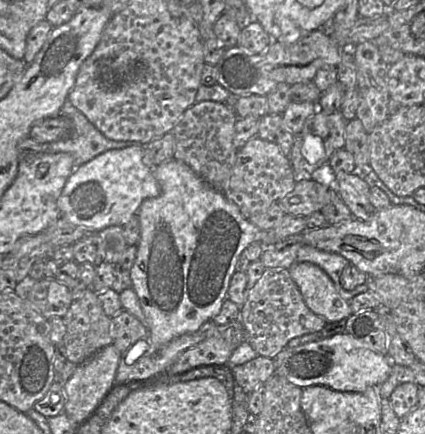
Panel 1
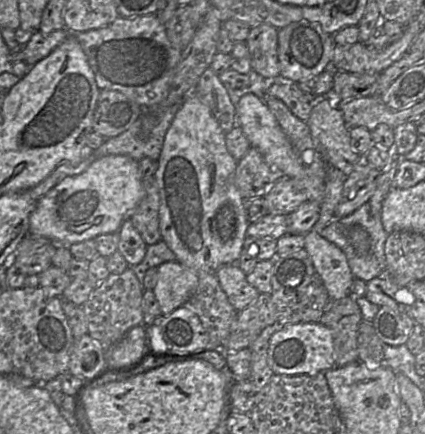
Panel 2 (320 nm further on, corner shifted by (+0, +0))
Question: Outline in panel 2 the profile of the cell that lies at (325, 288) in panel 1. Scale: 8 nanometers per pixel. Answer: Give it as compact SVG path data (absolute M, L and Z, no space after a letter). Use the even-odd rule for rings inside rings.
M316 231L304 236L304 249L327 290L330 300L340 300L351 294L353 275L345 254Z

